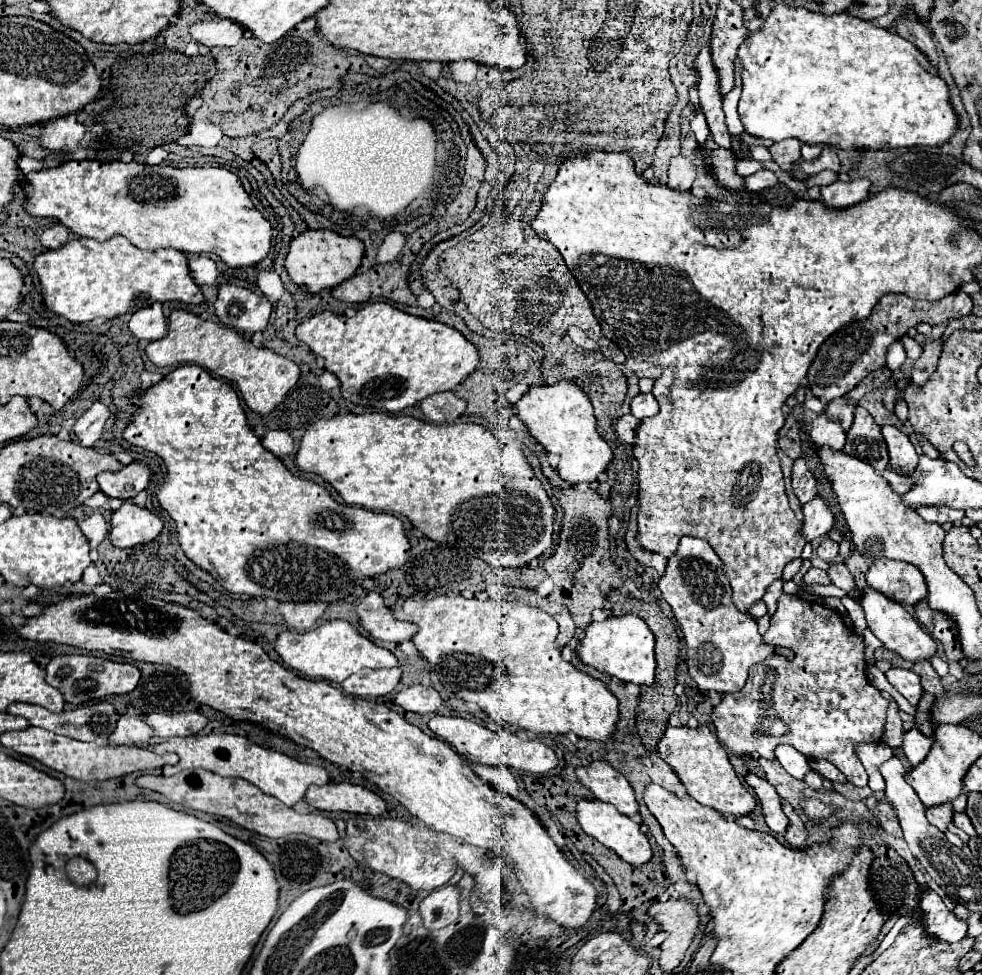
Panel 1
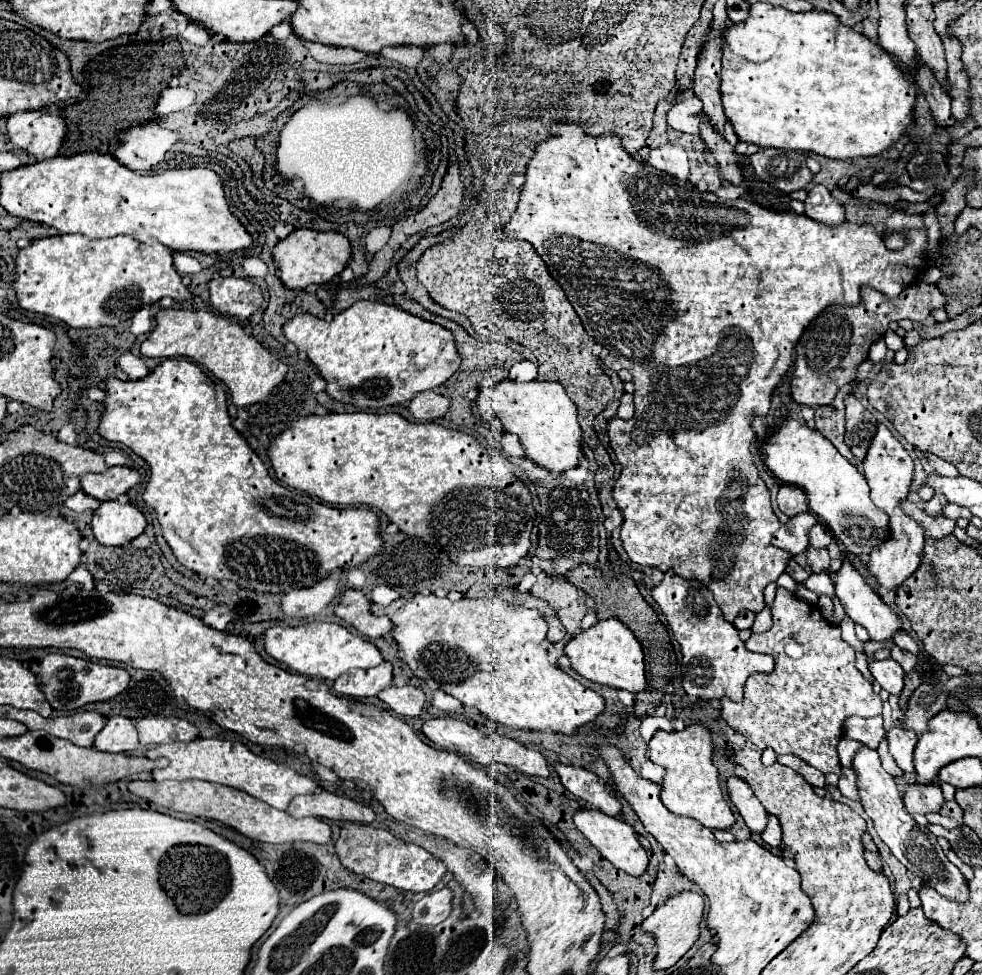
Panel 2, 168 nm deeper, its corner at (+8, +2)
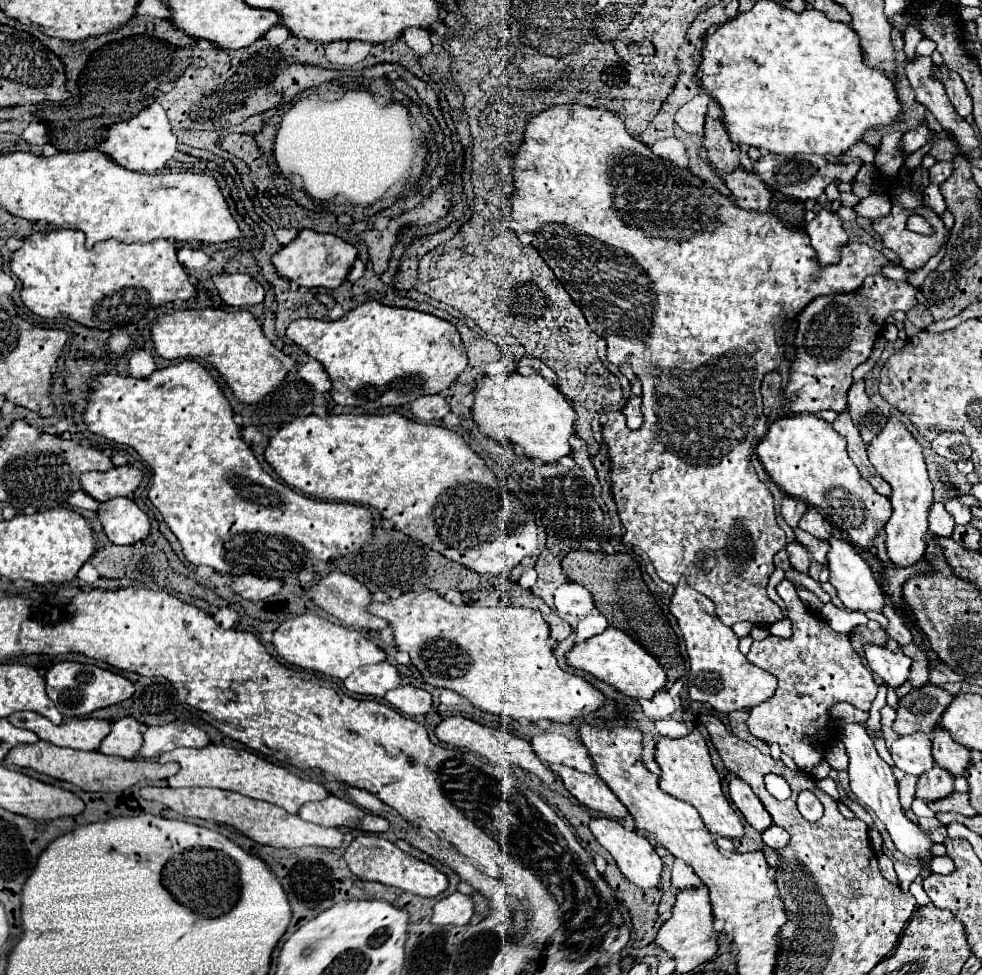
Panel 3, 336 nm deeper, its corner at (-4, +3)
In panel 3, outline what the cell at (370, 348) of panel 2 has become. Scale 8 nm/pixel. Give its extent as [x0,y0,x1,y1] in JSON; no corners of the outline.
[287,301,467,411]

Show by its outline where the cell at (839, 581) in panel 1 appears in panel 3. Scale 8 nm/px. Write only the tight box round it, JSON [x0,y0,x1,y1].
[795,527,829,565]

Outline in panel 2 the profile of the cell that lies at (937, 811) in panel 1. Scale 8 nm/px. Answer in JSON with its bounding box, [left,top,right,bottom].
[903,784,945,814]

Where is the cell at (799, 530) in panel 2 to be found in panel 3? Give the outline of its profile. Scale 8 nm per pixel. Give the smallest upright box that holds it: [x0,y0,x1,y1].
[785,541,809,573]

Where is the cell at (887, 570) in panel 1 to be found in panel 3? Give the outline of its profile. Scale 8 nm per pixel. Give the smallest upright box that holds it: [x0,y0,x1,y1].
[867,419,933,567]

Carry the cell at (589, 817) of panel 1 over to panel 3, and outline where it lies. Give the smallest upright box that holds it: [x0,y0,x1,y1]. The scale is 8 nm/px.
[589,817,663,889]

